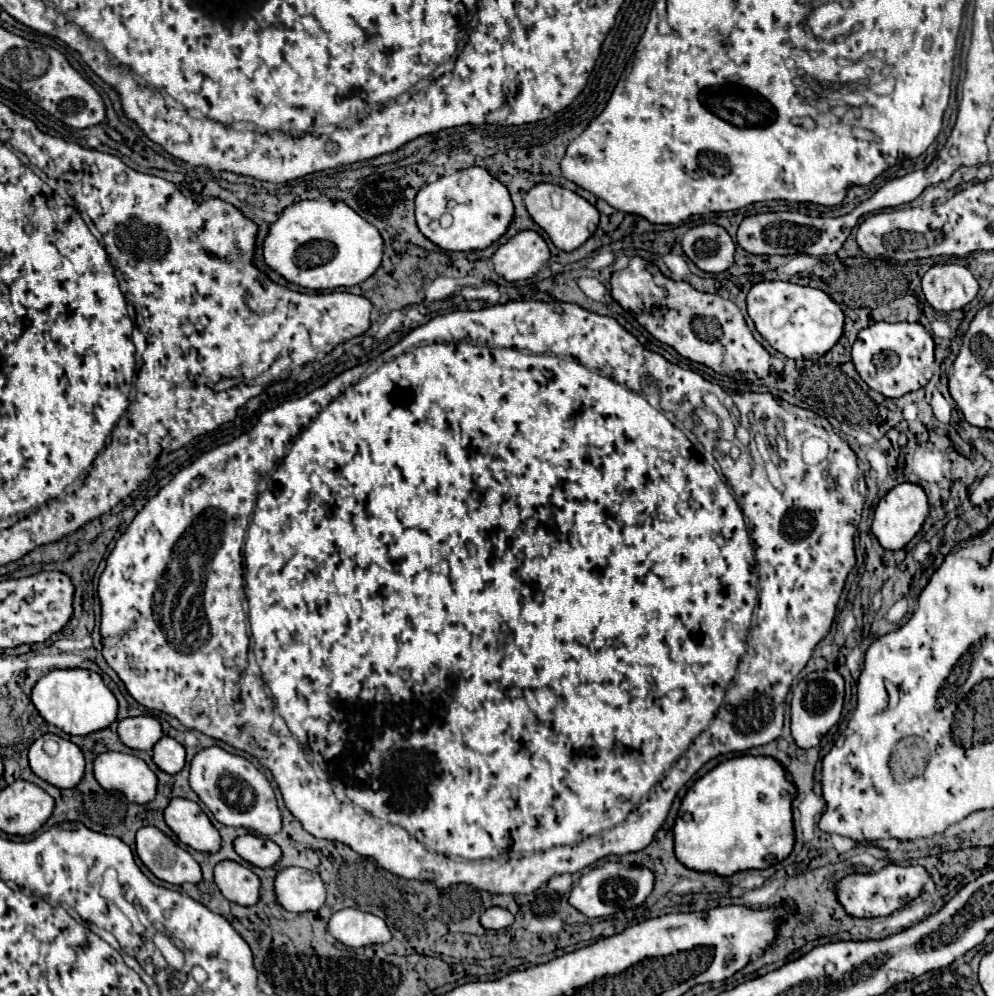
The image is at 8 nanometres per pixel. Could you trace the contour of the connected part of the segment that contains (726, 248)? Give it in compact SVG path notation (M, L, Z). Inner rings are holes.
M701 224L683 234L683 252L703 272L719 274L733 266L735 244L725 228L717 224Z

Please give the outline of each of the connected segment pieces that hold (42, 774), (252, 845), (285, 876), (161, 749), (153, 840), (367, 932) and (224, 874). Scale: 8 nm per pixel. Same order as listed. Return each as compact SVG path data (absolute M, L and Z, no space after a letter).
M41 736L35 740L29 748L29 766L31 770L45 782L57 788L73 788L81 782L83 770L85 770L85 760L81 750L65 738L57 736L59 752L55 756L47 756L43 752L43 742L45 738Z
M245 834L245 836L235 838L233 848L243 860L259 868L273 866L281 858L281 848L275 842L263 836L255 836L255 834Z
M283 868L275 876L275 898L289 912L319 910L325 902L325 886L319 874L305 868Z
M163 736L153 746L151 758L159 770L163 770L167 774L177 774L185 766L185 748L177 740Z
M155 826L137 832L137 854L159 880L175 886L201 882L201 868L195 858Z
M343 908L335 912L327 922L327 930L333 938L349 948L383 944L391 940L391 932L379 916L361 912L357 908Z
M223 860L215 866L215 884L219 886L221 894L241 906L251 906L259 900L261 882L259 878L245 866Z

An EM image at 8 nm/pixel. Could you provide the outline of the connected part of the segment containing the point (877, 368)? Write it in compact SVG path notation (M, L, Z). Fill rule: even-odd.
M877 322L863 328L853 344L853 364L865 384L885 398L901 398L907 392L923 388L929 380L925 372L933 364L933 338L921 324Z

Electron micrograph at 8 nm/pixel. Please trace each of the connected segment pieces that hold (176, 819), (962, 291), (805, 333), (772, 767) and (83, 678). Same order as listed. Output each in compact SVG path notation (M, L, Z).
M173 798L165 812L163 812L165 824L173 830L173 834L187 846L199 852L217 852L221 838L217 828L211 824L207 814L199 808L199 804L185 800L185 798Z
M935 264L923 276L923 294L939 312L962 309L977 296L977 290L973 274L959 264Z
M783 280L751 286L747 294L747 312L755 322L757 332L769 342L769 346L793 360L821 358L843 334L843 312L823 290Z
M735 756L703 778L699 778L685 794L675 826L675 856L677 860L695 872L713 872L721 878L733 876L741 870L763 870L785 860L793 850L793 822L791 822L791 800L795 786L785 778L783 766L775 758L767 756Z
M69 668L69 670L51 670L47 676L39 678L31 700L39 714L59 730L67 734L91 734L97 730L107 728L117 718L117 700L113 692L107 688L103 678L97 672L83 670L83 668Z

